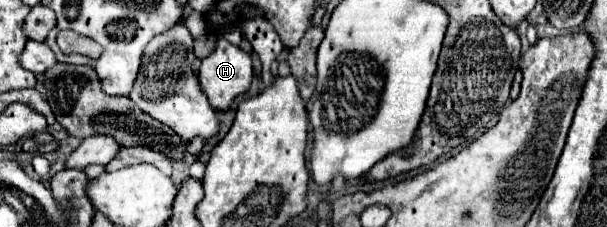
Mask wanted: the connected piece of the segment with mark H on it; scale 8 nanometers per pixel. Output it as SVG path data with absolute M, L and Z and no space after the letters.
M216 34L216 48L210 52L210 56L206 56L200 64L198 70L198 78L202 84L204 94L208 96L212 108L216 110L228 110L232 100L246 92L250 88L250 80L252 80L252 56L248 52L244 52L240 46L230 44L222 34Z

